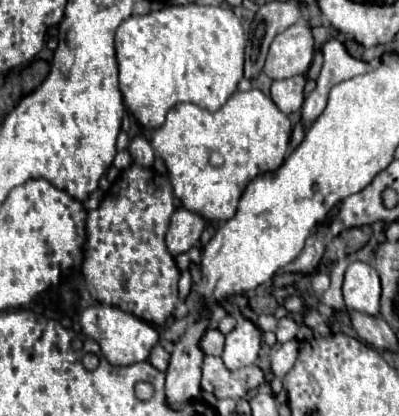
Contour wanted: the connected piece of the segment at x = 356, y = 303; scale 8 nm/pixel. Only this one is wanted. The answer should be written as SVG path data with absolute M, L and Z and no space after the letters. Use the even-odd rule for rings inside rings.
M352 261L344 273L344 301L350 311L380 313L380 277L370 263Z

